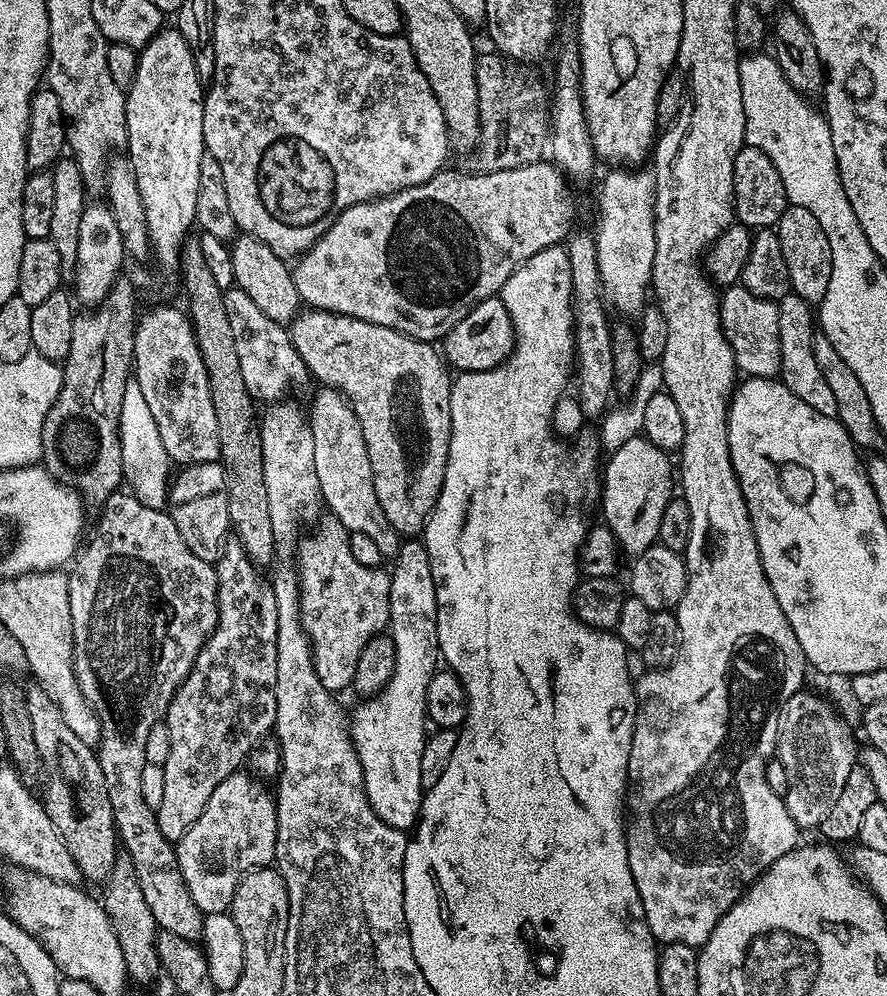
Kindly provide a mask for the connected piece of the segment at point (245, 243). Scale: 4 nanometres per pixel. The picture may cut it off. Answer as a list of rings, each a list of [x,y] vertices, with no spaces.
[[[247,234],[237,235],[231,241],[232,265],[234,266],[235,287],[242,289],[246,294],[250,294],[250,299],[274,322],[285,326],[291,325],[292,321],[300,315],[302,311],[302,301],[298,294],[298,286],[294,286],[292,268],[287,264],[285,257],[274,254],[266,242]]]

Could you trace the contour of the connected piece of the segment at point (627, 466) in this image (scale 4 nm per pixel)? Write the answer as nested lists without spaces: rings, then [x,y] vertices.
[[[640,434],[612,450],[608,457],[608,465],[602,468],[602,520],[613,532],[619,547],[635,558],[657,543],[662,510],[666,510],[674,496],[674,464],[668,461],[669,453]]]

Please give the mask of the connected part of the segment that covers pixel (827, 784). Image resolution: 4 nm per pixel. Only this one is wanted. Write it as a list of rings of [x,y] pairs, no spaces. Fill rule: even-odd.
[[[808,691],[791,693],[780,707],[774,753],[775,759],[786,766],[784,805],[800,830],[819,829],[834,802],[838,802],[838,794],[842,794],[850,770],[858,764],[856,744],[843,718],[822,697]]]

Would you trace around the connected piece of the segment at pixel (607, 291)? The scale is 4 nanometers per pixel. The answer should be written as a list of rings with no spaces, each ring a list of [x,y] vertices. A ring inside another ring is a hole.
[[[614,168],[602,182],[598,196],[596,266],[605,303],[622,314],[643,311],[651,285],[654,264],[653,200],[655,175],[644,168]],[[600,276],[600,277],[599,277]],[[613,307],[613,308],[612,308]]]

